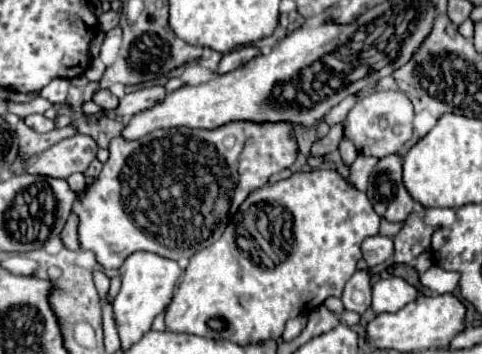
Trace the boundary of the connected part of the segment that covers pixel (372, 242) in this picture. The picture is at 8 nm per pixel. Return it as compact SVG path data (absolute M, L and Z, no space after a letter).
M380 234L370 236L362 242L362 252L364 252L364 260L368 262L368 266L378 266L394 254L392 238L386 238L386 236L380 236Z

